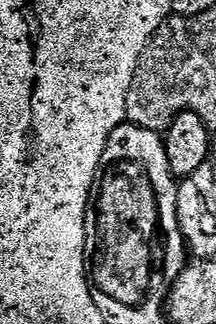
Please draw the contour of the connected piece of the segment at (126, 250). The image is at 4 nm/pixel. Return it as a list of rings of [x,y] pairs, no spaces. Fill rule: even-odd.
[[[131,123],[119,125],[113,131],[106,143],[106,151],[102,151],[84,216],[86,272],[96,273],[96,281],[100,281],[104,293],[112,293],[112,297],[120,297],[120,301],[140,301],[140,293],[144,293],[144,285],[148,285],[148,237],[152,237],[152,225],[156,225],[156,197],[168,197],[177,183],[170,171],[160,133]]]

